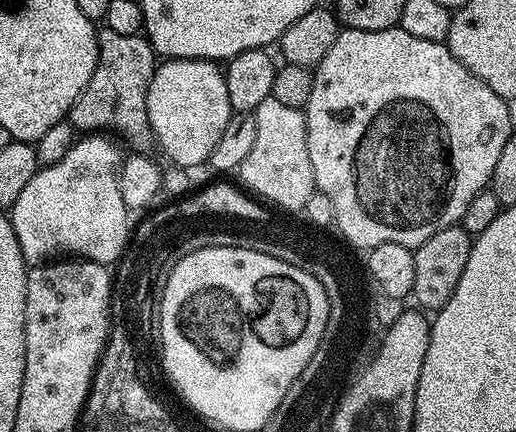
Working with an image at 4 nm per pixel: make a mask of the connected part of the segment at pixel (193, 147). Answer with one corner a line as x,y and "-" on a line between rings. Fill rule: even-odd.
170,58
154,69
153,79
147,88
147,116
151,120
156,145
159,150
161,146
174,167
194,168
200,162
201,165
208,163
211,148
215,148
219,136
223,136
223,128
227,128
227,120
234,112
231,100
227,100
225,71
218,63
198,58

